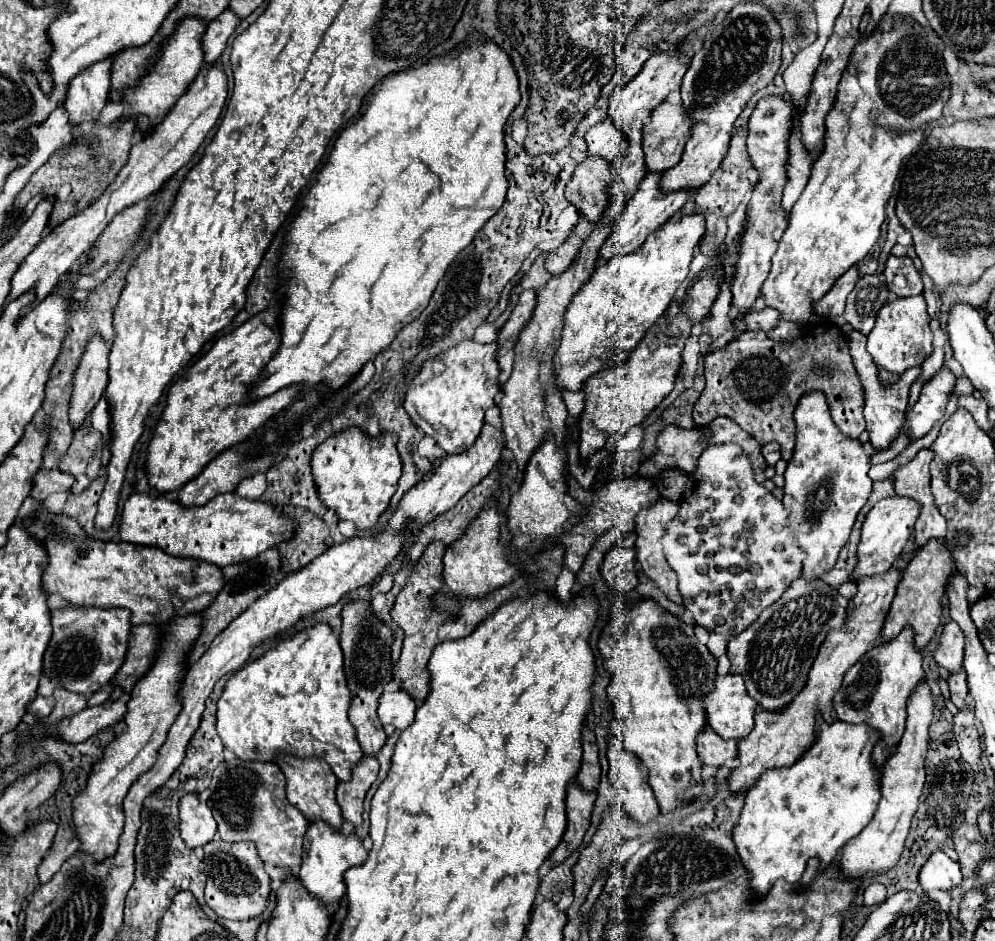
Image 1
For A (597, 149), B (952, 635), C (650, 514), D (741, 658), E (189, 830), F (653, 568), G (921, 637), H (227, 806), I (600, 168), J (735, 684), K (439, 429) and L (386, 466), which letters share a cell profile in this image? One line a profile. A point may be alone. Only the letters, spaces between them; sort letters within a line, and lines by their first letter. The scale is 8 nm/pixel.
A
B
C F
D
E
G
H
I
J
K
L

